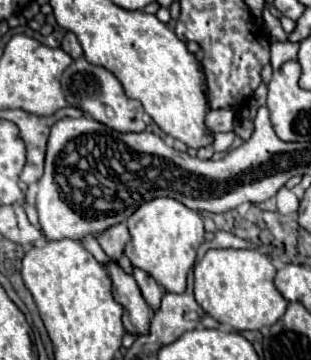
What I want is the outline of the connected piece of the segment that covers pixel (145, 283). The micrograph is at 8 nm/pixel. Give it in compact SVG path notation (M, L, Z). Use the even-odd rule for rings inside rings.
M134 268L134 280L138 282L138 286L142 290L142 296L148 302L148 306L152 310L156 310L156 306L160 306L160 298L164 296L164 290L156 284L156 280L150 274L146 274L140 268Z

